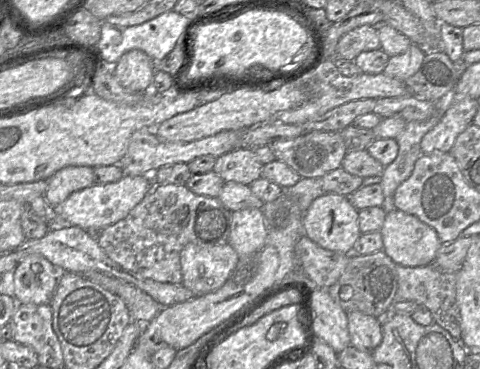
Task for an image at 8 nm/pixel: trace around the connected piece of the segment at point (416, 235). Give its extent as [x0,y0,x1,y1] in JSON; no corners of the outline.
[380,209,442,267]

